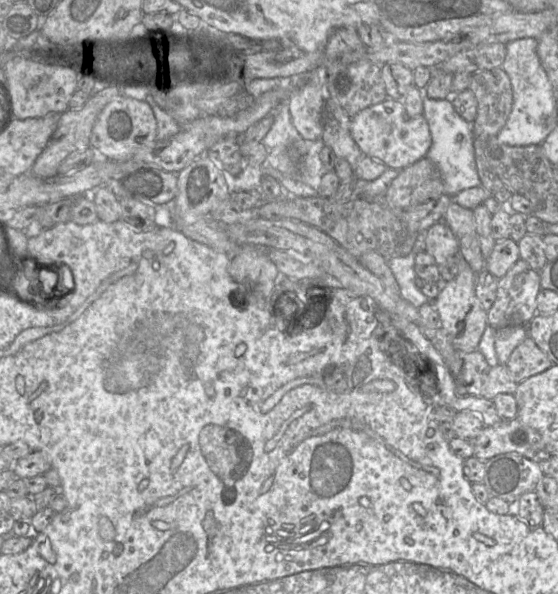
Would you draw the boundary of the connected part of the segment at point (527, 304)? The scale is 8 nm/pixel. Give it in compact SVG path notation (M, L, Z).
M518 259L507 273L498 279L496 299L487 312L487 323L495 329L524 325L528 326L536 312L536 298L541 289L540 272L535 271L523 259Z

